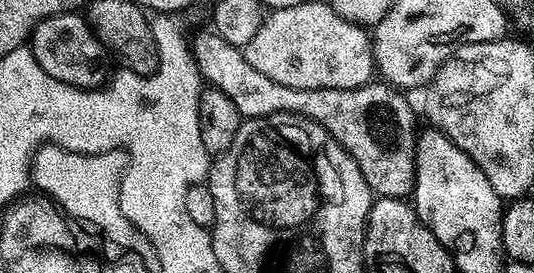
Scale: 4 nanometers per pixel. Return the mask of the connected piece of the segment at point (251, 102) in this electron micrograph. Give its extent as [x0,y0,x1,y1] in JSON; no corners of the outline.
[192,31,416,199]

